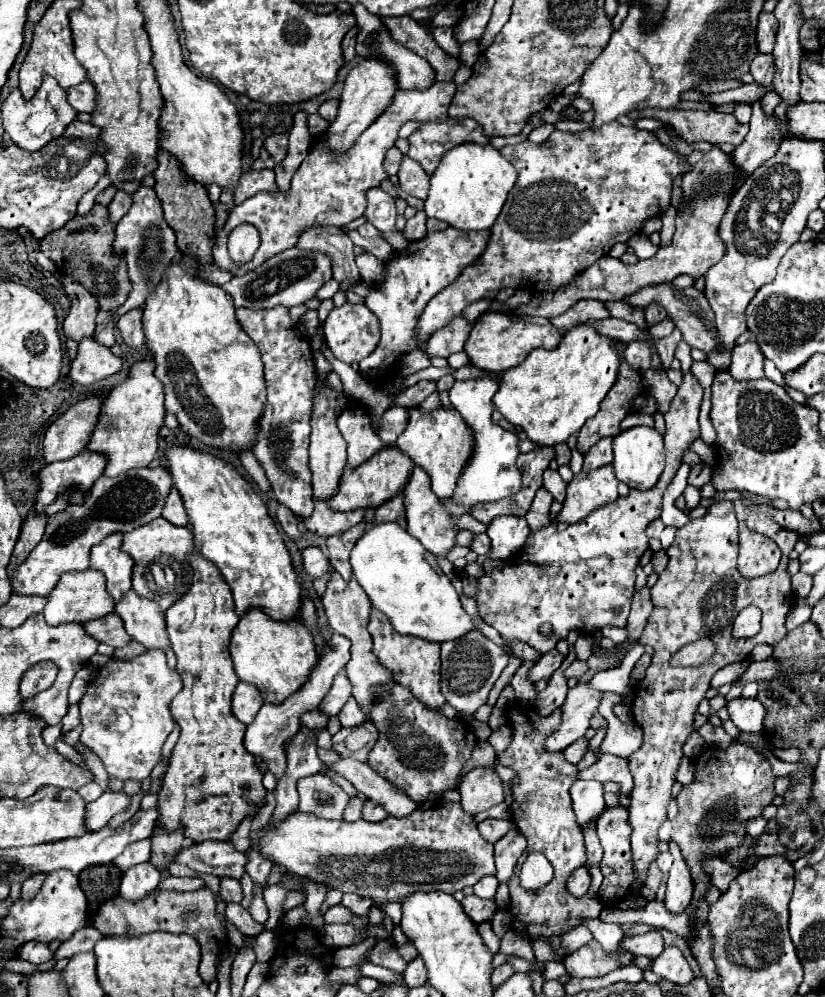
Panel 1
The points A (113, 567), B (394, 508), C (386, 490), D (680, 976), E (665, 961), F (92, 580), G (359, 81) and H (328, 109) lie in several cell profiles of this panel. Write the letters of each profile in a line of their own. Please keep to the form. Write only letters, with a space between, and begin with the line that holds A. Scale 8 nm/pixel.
A
B
C
D E
F
G
H

